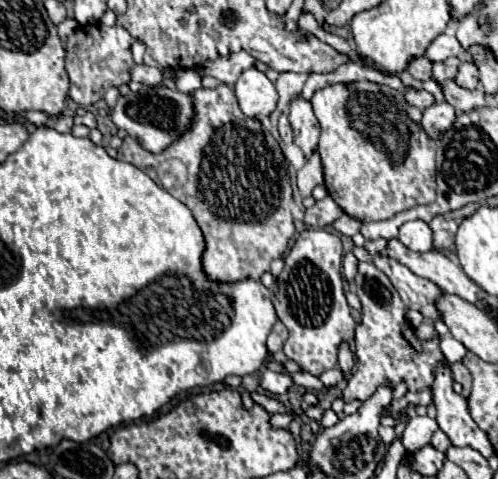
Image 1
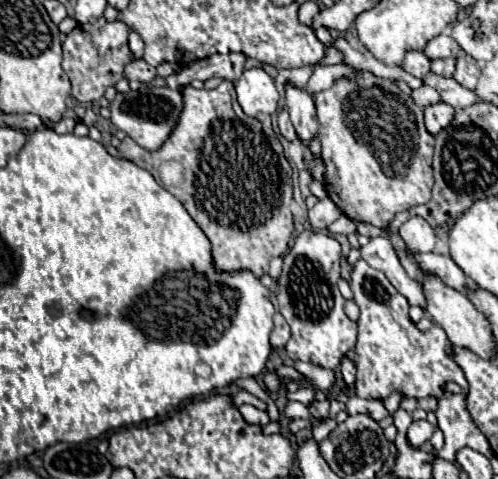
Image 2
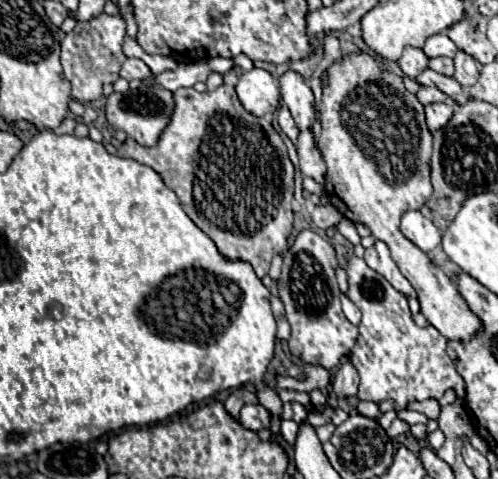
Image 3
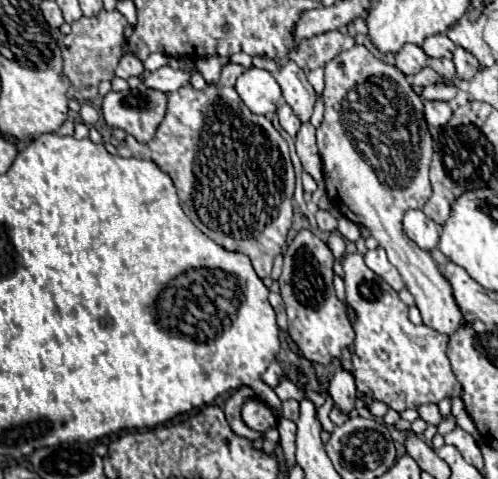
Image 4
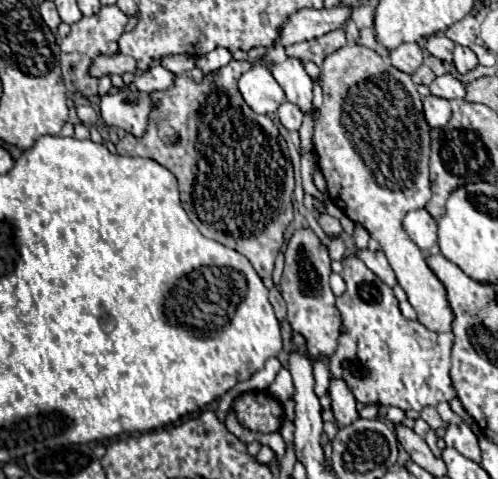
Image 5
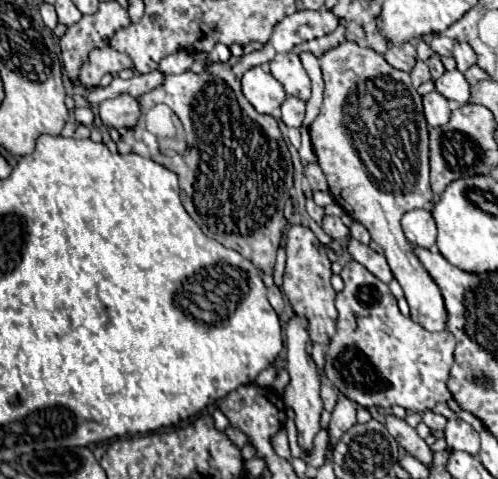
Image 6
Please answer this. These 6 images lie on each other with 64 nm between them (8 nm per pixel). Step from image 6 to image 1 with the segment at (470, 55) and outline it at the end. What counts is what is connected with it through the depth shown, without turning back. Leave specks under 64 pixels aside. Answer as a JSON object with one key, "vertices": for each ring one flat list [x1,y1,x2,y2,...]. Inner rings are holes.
{"vertices":[[464,60,458,68,458,74,456,74,456,84,462,86,462,88,468,88,468,90,474,90,478,88,480,84,480,72,476,72,476,66,470,62,470,60]]}

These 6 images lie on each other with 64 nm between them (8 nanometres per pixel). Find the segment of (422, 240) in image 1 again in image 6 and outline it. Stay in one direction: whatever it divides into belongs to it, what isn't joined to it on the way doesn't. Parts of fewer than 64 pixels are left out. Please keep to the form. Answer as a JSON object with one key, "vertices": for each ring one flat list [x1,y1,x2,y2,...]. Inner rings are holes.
{"vertices":[[418,208,418,210,406,212,402,216,402,230,404,230,404,236,416,246,430,248,436,244,436,224,428,210]]}

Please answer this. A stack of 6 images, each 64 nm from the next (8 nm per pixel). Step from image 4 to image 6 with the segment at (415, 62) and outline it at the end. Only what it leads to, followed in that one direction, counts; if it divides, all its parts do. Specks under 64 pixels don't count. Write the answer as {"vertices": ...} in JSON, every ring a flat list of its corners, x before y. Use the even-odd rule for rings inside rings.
{"vertices":[[402,42,402,44,390,44,386,54,384,54,386,62,398,70,404,70,408,72,414,62,416,62,416,48,408,42]]}

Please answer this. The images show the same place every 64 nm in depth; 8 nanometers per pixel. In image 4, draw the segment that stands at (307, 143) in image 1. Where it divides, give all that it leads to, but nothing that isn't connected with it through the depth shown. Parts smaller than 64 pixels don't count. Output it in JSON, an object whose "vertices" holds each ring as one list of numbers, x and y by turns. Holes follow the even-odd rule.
{"vertices":[[292,60,280,66,276,74,276,82,282,88,282,96,286,104,292,106,292,110,298,114,302,122,308,122,312,116,312,108,316,104,316,92,312,84,306,78,306,72]]}

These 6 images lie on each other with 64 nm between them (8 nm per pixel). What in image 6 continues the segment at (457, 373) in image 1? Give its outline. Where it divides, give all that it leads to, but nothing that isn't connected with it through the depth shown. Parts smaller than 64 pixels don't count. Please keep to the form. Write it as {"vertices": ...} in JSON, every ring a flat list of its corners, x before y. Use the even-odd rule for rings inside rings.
{"vertices":[[348,262,340,276,344,290,336,296,338,322,336,334,330,340,332,356,328,356,328,348,324,354,324,374,332,386,364,408,390,408,398,404,412,412,424,412,438,402,448,402,452,396,446,380,454,360,454,336,448,330,428,332,406,318,398,310,388,284,358,262],[348,350,354,350,356,356,344,356]]}

